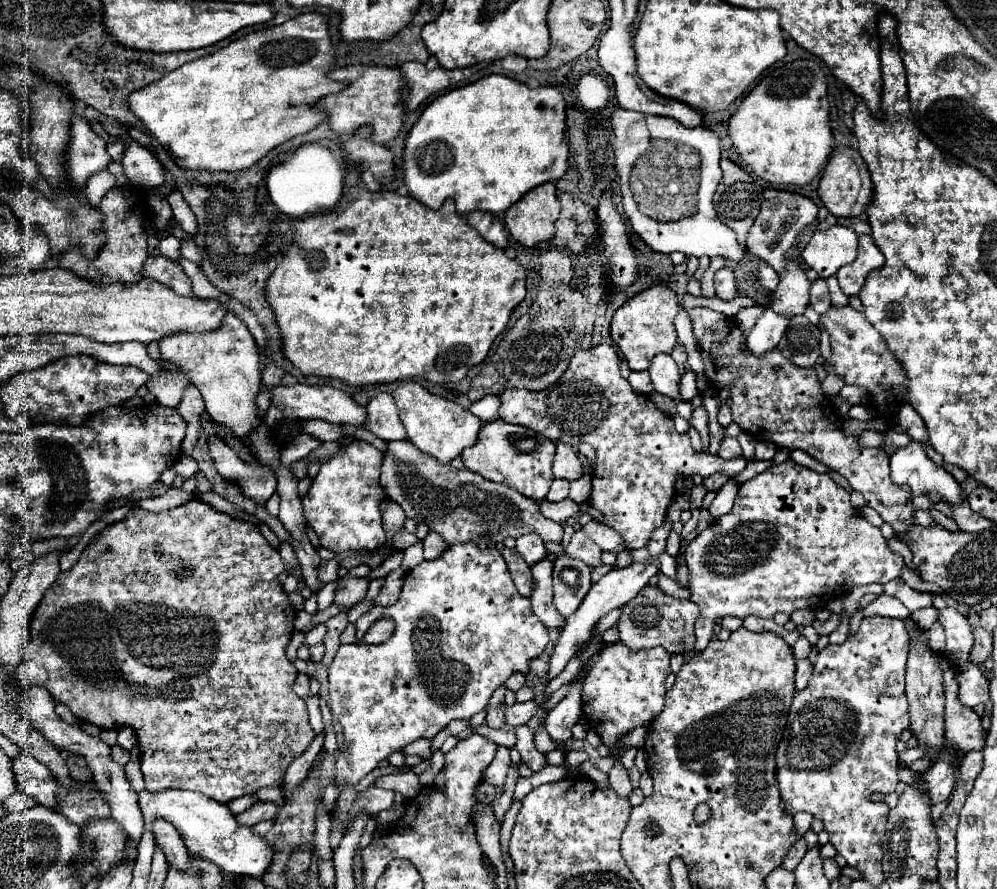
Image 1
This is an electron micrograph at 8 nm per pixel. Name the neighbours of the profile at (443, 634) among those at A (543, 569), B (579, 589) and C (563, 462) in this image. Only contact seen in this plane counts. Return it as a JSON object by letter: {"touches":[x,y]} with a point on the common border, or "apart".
{"A":{"touches":[536,614]},"B":"apart","C":"apart"}

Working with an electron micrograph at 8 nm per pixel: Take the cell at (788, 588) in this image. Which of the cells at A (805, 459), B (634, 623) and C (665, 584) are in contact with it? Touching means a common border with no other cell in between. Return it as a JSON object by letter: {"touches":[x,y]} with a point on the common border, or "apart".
{"A":{"touches":[807,466]},"B":{"touches":[695,622]},"C":{"touches":[690,592]}}

